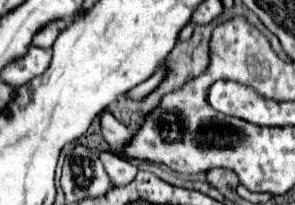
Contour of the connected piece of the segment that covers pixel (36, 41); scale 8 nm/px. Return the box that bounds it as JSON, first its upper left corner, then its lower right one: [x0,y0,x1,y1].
[32,21,66,49]

